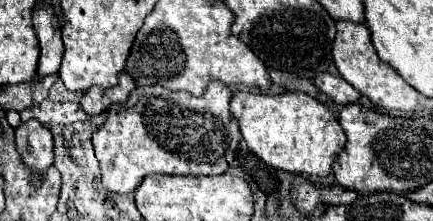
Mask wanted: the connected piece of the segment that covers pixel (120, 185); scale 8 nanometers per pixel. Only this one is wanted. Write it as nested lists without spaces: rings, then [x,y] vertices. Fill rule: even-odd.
[[[212,81],[206,93],[194,97],[184,91],[168,91],[164,87],[136,87],[126,103],[112,105],[102,127],[94,133],[92,143],[96,159],[102,169],[102,185],[112,193],[130,193],[142,179],[150,173],[168,175],[220,175],[236,161],[238,143],[242,141],[238,131],[238,121],[230,113],[232,91],[220,83]]]

